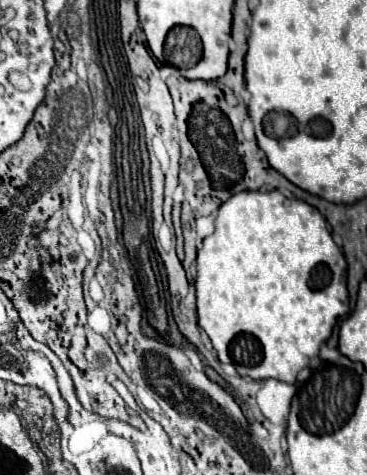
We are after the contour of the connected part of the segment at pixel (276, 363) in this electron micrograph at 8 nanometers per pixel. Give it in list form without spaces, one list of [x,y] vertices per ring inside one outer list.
[[[243,191],[233,197],[229,197],[217,211],[215,217],[215,231],[203,239],[201,249],[197,251],[197,275],[195,275],[195,295],[197,295],[197,323],[199,327],[209,335],[213,349],[217,351],[217,357],[221,363],[235,365],[237,373],[243,377],[251,377],[255,381],[261,379],[277,379],[285,383],[295,383],[297,373],[309,365],[313,357],[319,355],[319,347],[323,341],[331,337],[333,325],[343,319],[349,311],[349,293],[347,293],[347,263],[341,253],[341,249],[331,239],[331,233],[327,229],[327,223],[323,215],[299,201],[299,199],[287,199],[281,191],[271,193],[255,193],[255,191]]]

